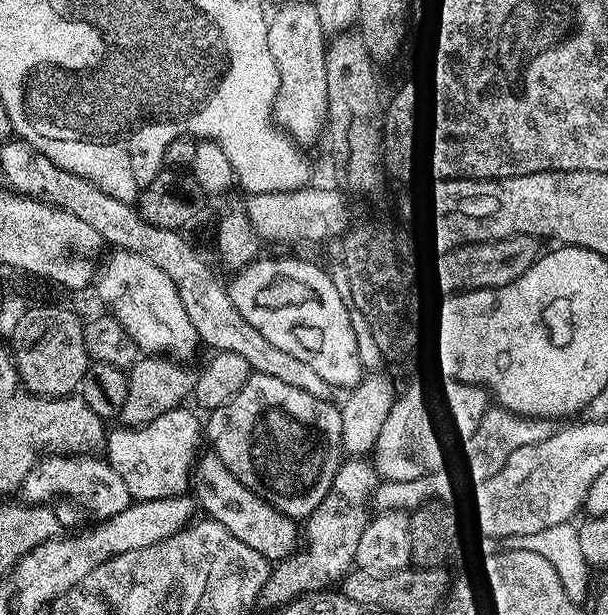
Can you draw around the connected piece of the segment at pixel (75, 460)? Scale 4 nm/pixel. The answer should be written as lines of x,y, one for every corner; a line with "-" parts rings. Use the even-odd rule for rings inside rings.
48,454
27,468
27,476
21,488
21,495
28,504
47,505
54,495
72,495
96,520
112,519
121,509
131,504
132,497
125,489
125,481
117,474
106,458
94,454
61,455
-
99,458
99,459
95,459
-
24,495
24,496
23,496

